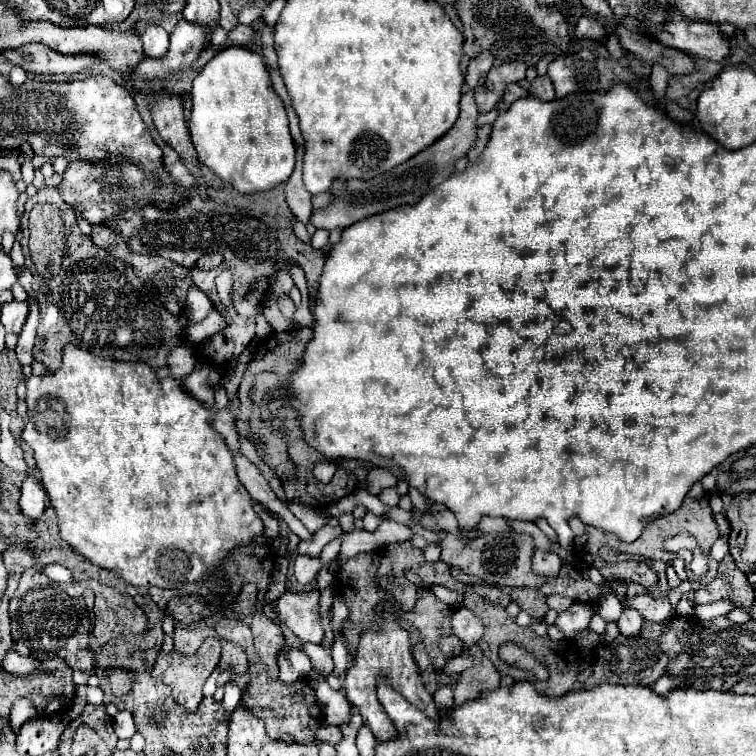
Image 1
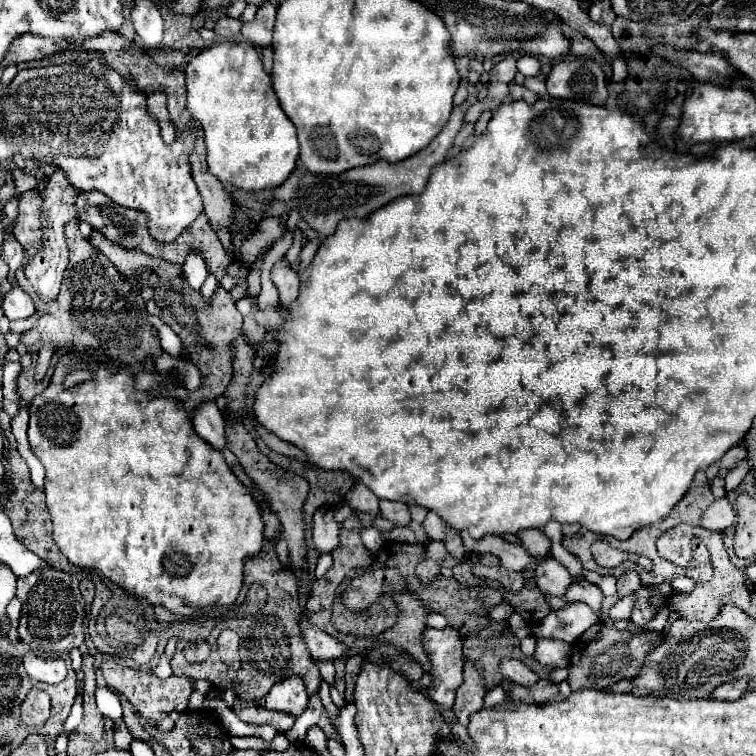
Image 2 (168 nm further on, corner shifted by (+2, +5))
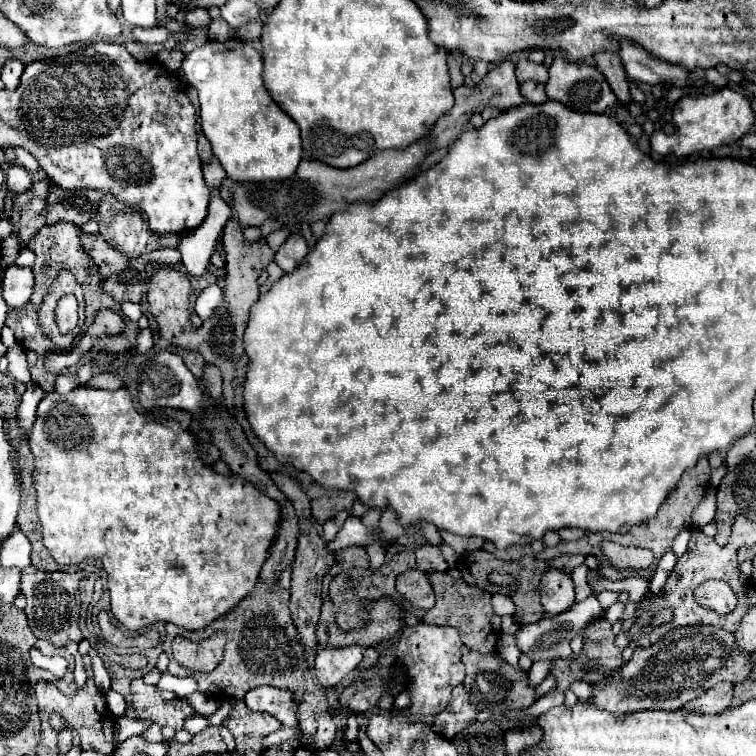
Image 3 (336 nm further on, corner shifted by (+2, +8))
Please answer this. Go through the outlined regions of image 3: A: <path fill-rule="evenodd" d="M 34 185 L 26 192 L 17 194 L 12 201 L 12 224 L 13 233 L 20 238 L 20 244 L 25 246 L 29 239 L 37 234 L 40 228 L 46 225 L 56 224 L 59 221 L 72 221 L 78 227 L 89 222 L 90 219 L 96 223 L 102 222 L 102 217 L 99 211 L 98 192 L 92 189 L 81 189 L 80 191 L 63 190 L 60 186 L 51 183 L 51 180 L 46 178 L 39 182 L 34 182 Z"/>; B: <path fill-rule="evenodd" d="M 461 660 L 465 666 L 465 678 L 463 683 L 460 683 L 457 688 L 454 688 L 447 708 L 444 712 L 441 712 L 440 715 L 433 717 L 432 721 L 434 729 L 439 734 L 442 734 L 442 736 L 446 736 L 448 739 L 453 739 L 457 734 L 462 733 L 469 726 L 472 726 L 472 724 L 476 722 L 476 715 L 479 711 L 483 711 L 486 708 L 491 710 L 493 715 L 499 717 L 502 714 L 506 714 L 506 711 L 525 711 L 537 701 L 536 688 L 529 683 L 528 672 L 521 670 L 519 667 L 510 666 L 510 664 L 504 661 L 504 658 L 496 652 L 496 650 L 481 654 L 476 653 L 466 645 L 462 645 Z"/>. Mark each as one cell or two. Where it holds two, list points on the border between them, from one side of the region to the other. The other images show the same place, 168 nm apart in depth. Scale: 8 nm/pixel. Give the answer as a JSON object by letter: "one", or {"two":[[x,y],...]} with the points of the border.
{"A":{"two":[[51,183],[46,197],[45,211],[47,224]]},"B":{"two":[[463,682],[469,699],[478,711]]}}

